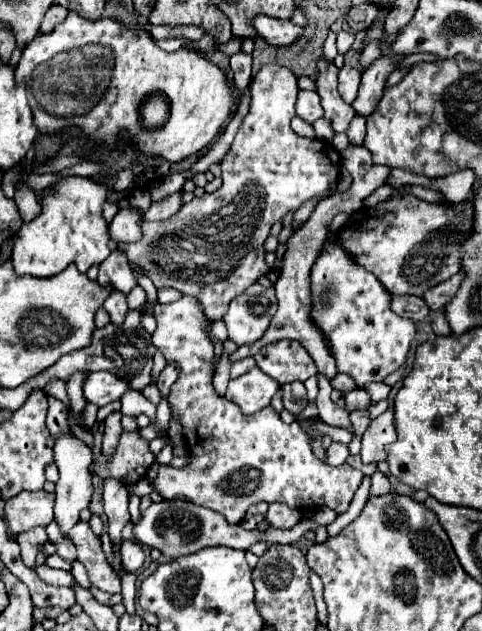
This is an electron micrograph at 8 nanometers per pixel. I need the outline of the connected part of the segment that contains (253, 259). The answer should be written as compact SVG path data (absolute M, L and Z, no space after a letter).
M266 64L266 66L262 66L262 70L260 70L260 72L254 76L254 80L252 80L252 104L250 104L250 112L248 112L248 116L244 118L244 122L242 122L242 126L240 126L240 130L238 130L238 134L236 134L236 138L234 138L234 142L232 142L228 154L226 154L224 160L220 162L220 166L222 166L222 180L224 180L222 186L220 186L216 192L212 192L212 194L204 194L202 198L194 198L192 202L184 204L184 206L180 208L180 212L178 212L176 216L172 216L170 220L166 220L166 222L146 222L146 220L144 220L144 222L142 222L144 238L142 238L140 242L134 242L134 244L120 244L120 246L118 246L120 250L126 252L128 260L132 262L134 272L138 272L138 270L140 270L140 272L146 272L146 274L152 278L152 282L154 282L156 288L176 288L176 290L180 290L182 294L188 294L188 296L198 298L198 300L202 302L204 312L206 312L206 316L208 316L210 320L222 320L222 316L224 316L226 310L228 310L230 300L236 298L236 296L240 296L248 286L252 286L252 284L256 282L256 278L264 276L264 274L270 270L270 266L264 262L264 240L268 238L268 232L270 232L272 224L274 224L276 220L282 220L288 212L294 214L294 212L296 212L302 204L306 204L308 200L314 200L314 198L318 198L318 196L330 194L332 186L338 182L338 176L340 176L340 154L338 154L332 146L328 146L328 144L324 144L324 142L320 142L320 140L312 140L312 138L298 136L298 134L292 130L292 126L290 126L290 122L292 122L292 118L294 118L294 92L298 92L296 76L294 76L288 68L278 66L278 64Z

